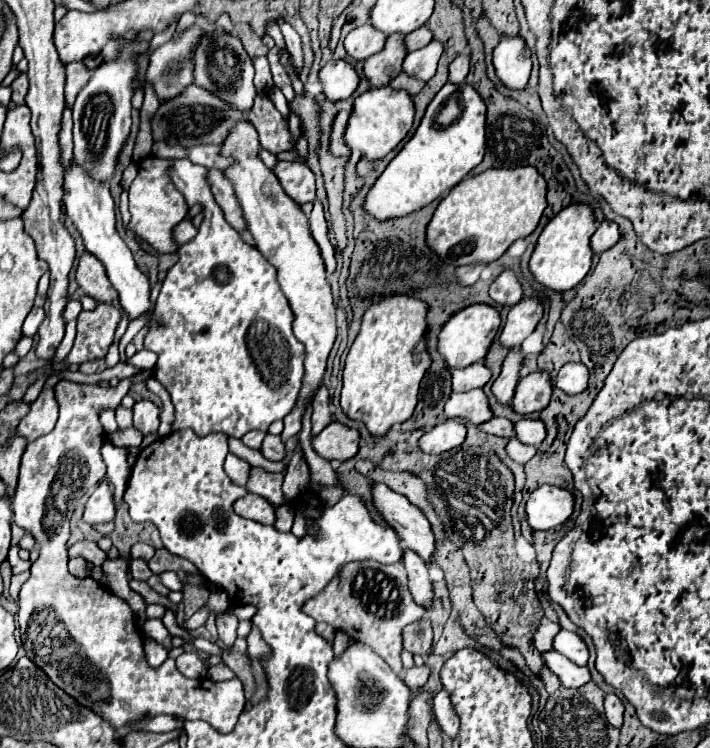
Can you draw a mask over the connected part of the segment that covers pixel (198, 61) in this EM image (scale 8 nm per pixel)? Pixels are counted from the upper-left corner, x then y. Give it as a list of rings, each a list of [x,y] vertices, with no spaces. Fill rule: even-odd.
[[[222,34],[220,38],[218,36],[204,38],[194,52],[194,68],[196,68],[194,70],[194,80],[196,80],[198,86],[218,94],[226,102],[236,104],[236,108],[240,108],[240,110],[250,110],[252,108],[252,102],[254,102],[254,96],[256,96],[256,88],[254,88],[254,82],[252,82],[254,80],[254,66],[252,66],[252,58],[244,52],[244,46],[236,36]],[[216,50],[226,52],[226,62],[222,62],[222,64],[214,62],[214,52]],[[216,68],[222,74],[214,74]]]

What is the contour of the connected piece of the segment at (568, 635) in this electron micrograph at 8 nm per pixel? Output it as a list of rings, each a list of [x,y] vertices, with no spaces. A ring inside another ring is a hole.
[[[560,630],[554,638],[554,650],[564,654],[566,658],[570,658],[572,662],[576,662],[580,666],[586,666],[586,662],[588,662],[588,646],[576,632]]]

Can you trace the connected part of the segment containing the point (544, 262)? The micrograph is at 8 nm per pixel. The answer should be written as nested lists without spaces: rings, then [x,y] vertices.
[[[570,204],[568,208],[562,208],[542,230],[538,244],[534,248],[534,254],[530,258],[530,272],[534,278],[552,288],[552,290],[570,290],[576,284],[582,282],[582,278],[588,274],[592,264],[592,248],[590,238],[596,232],[598,224],[594,218],[594,210],[590,204]]]

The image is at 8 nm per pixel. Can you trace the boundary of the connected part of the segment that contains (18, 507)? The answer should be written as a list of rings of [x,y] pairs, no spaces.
[[[136,378],[120,380],[116,388],[60,380],[54,386],[56,400],[60,404],[60,418],[56,428],[50,434],[26,446],[16,494],[12,498],[12,510],[14,510],[14,522],[36,538],[36,544],[40,546],[40,556],[32,564],[30,568],[32,574],[24,582],[18,598],[18,608],[20,608],[18,624],[22,634],[22,646],[26,650],[26,656],[36,666],[40,666],[56,686],[60,686],[80,704],[100,712],[116,730],[144,716],[170,714],[178,716],[180,720],[204,720],[210,726],[214,726],[218,732],[230,732],[236,726],[240,712],[244,710],[244,690],[240,680],[232,678],[216,682],[216,686],[210,682],[210,688],[206,688],[204,680],[184,678],[178,672],[172,658],[168,658],[158,670],[150,668],[144,658],[144,638],[140,636],[138,626],[134,626],[134,616],[130,606],[110,590],[102,588],[100,584],[94,587],[94,582],[74,578],[66,568],[68,562],[66,542],[70,538],[70,518],[76,508],[76,502],[88,488],[96,486],[106,476],[106,464],[100,454],[106,432],[98,416],[102,410],[114,410],[120,404],[120,400],[126,396],[130,382],[134,380]]]

